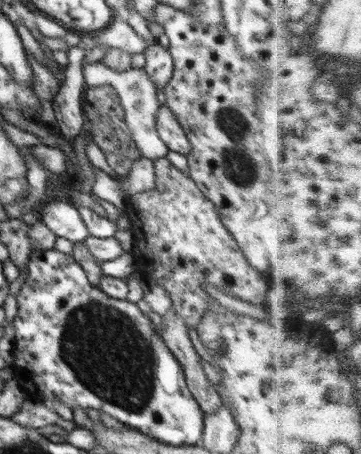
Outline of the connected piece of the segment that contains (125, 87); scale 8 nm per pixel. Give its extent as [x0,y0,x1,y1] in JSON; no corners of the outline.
[83,62,169,162]

